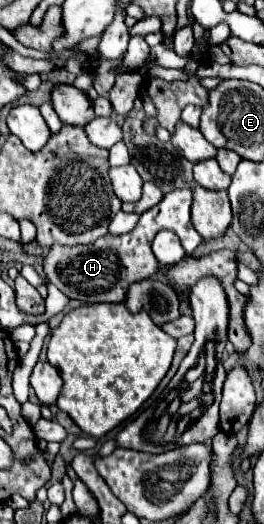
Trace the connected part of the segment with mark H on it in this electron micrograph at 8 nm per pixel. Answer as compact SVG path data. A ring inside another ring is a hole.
M191 189L171 191L161 199L161 203L157 203L157 207L145 211L139 223L135 225L135 229L125 235L119 235L119 237L105 235L89 247L87 245L53 247L43 261L45 275L53 285L57 285L71 299L79 299L85 303L123 301L131 283L149 277L149 251L157 231L169 229L175 235L179 235L181 245L187 253L193 253L195 247L203 241L201 235L191 225L189 209L191 209Z

